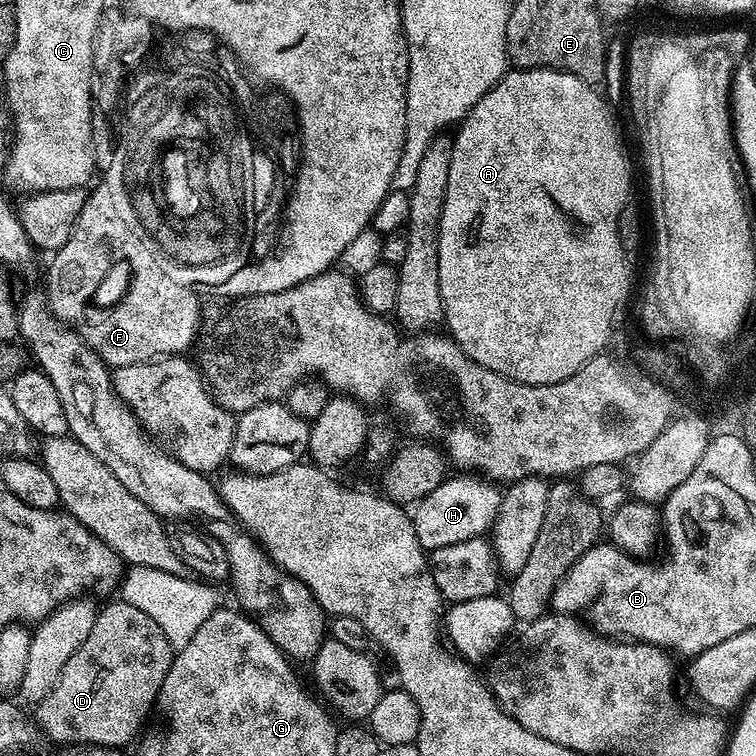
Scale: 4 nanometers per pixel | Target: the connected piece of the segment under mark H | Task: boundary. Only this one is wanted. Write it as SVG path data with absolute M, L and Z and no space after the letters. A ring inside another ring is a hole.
M476 474L449 475L430 494L417 500L410 515L414 534L425 550L469 540L475 536L484 536L496 520L500 505L501 489L495 483Z

